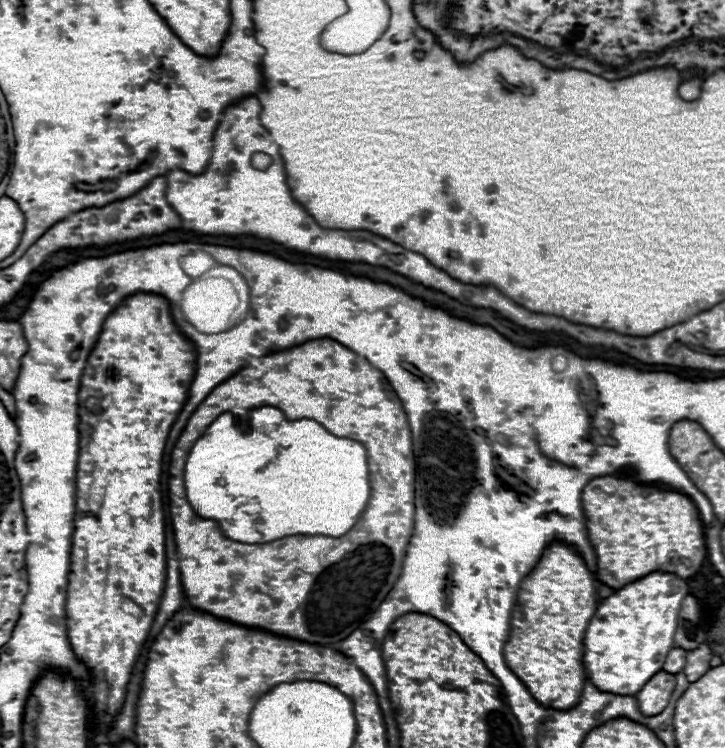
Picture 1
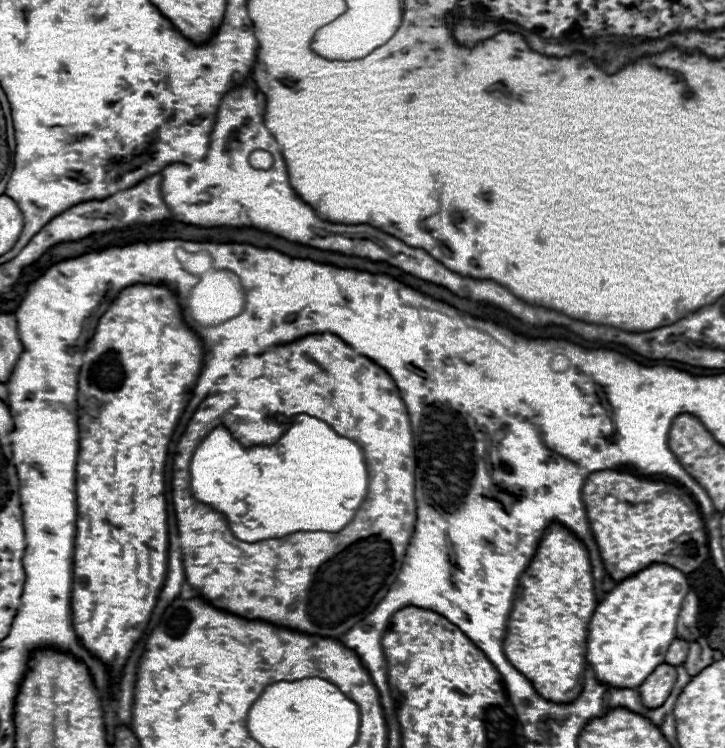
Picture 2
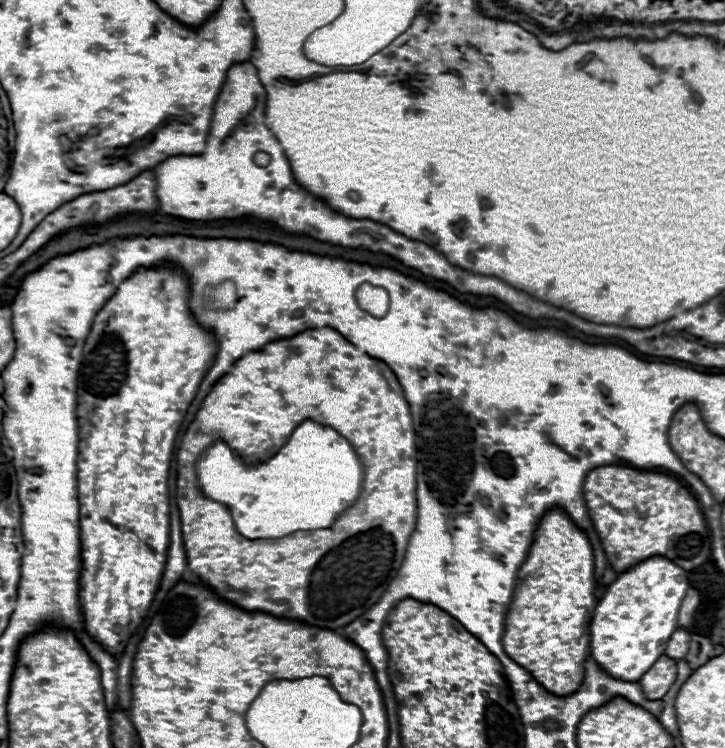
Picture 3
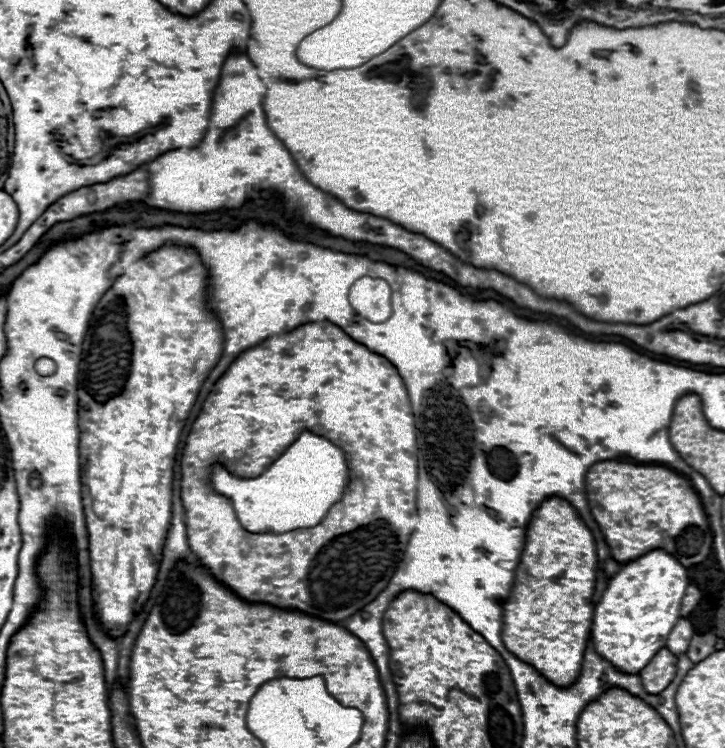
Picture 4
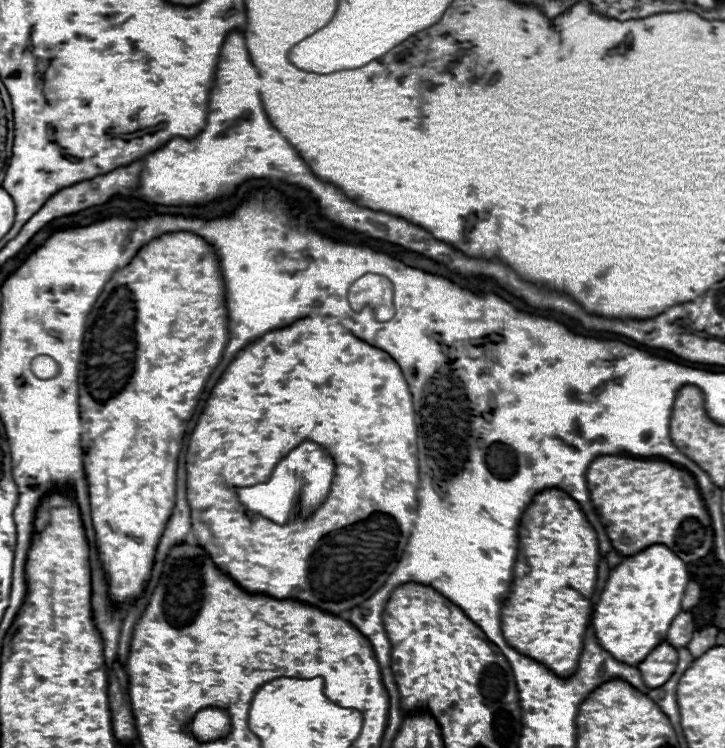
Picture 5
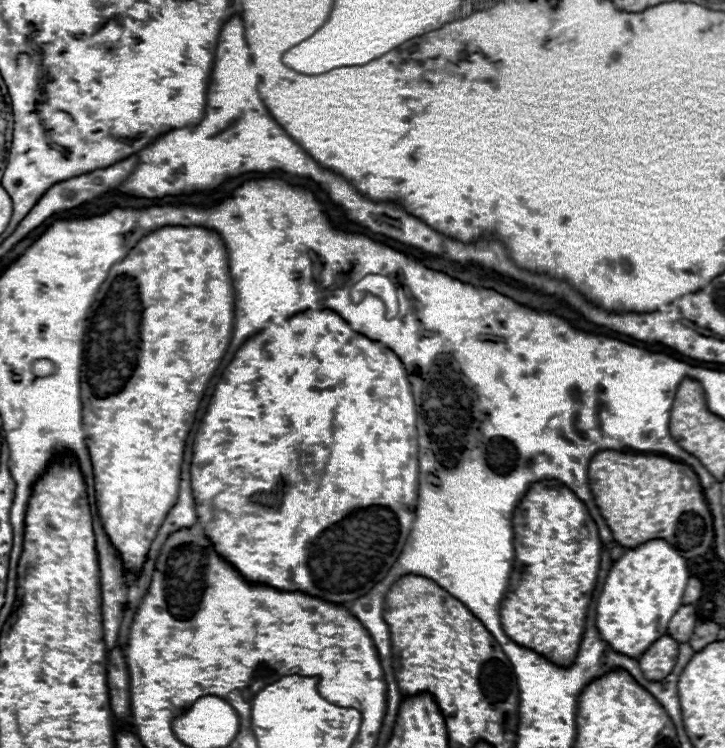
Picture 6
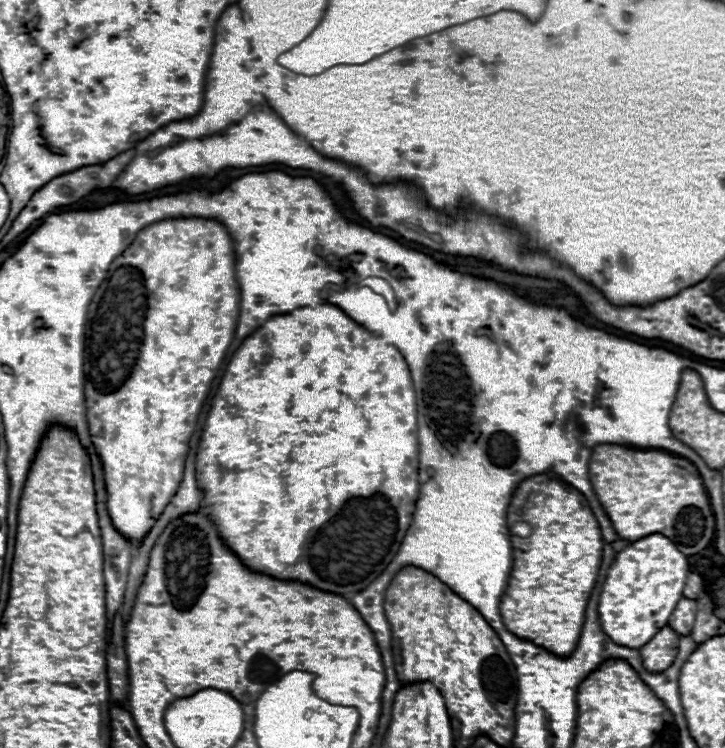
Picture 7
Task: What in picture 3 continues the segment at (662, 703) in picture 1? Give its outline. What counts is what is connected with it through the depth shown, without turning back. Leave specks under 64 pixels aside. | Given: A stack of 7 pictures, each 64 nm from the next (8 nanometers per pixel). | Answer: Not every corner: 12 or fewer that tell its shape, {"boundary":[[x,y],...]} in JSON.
{"boundary":[[666,654],[640,678],[650,700],[660,700],[676,680],[676,660]]}

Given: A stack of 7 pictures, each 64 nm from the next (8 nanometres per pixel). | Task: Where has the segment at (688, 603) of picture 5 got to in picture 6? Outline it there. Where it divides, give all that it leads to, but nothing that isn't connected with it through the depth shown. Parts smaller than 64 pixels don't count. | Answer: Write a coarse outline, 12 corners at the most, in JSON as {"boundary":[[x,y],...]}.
{"boundary":[[688,580],[684,604],[694,604],[702,596],[702,582]]}

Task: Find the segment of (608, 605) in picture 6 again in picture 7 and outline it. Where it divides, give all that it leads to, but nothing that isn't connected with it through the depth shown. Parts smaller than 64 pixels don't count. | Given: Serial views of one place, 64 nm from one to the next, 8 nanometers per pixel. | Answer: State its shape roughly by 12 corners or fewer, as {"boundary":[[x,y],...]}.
{"boundary":[[662,534],[620,550],[602,630],[642,648],[668,624],[688,560]]}

